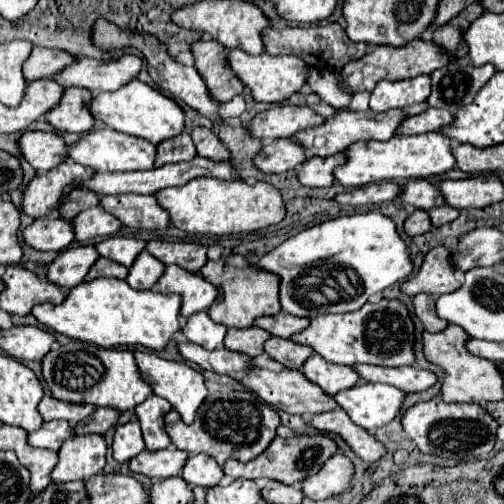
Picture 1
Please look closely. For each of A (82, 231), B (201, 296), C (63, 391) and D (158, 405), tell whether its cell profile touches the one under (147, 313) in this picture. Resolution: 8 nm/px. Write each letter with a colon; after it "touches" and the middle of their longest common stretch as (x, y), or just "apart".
A: apart
B: touches (169, 294)
C: touches (98, 345)
D: apart

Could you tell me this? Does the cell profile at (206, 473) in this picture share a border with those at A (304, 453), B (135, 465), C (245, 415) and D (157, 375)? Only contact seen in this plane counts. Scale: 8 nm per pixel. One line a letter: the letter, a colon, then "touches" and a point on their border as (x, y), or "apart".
A: touches (223, 472)
B: touches (184, 464)
C: touches (209, 455)
D: apart

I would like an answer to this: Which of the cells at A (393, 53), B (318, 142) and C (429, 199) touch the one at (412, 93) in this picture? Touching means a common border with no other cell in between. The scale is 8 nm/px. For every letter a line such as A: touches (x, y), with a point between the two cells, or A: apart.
A: touches (399, 79)
B: touches (385, 111)
C: apart

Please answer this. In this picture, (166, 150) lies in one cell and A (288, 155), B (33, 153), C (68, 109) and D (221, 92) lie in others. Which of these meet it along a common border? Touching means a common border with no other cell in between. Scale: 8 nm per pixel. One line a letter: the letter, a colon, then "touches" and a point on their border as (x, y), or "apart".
A: apart
B: apart
C: apart
D: apart

